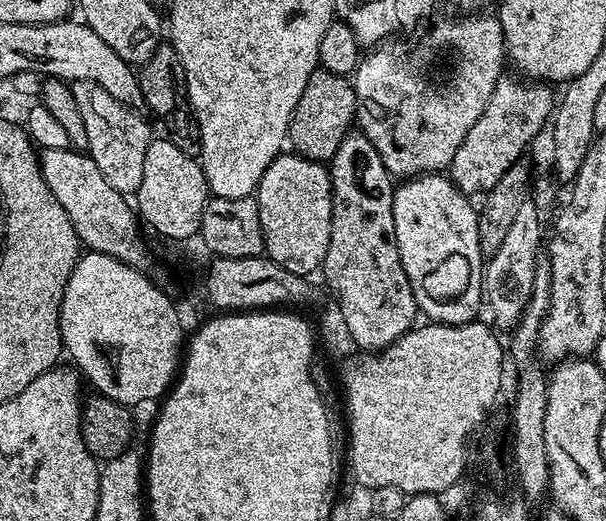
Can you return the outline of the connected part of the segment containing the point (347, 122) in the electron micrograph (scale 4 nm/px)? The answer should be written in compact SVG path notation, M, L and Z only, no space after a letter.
M316 68L310 79L306 79L306 87L302 90L298 107L294 107L294 115L290 119L287 144L291 152L299 153L311 161L331 162L338 147L342 147L342 139L346 139L353 128L356 106L356 92L348 77Z

